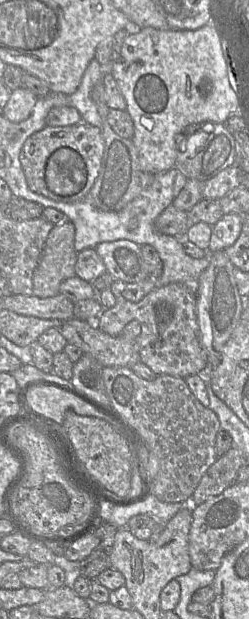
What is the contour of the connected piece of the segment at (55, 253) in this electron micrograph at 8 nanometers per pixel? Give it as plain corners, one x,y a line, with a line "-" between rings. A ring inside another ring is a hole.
68,221
52,228
33,274
33,296
56,296
60,294
61,284
76,275
78,252
74,244
75,227
72,222

